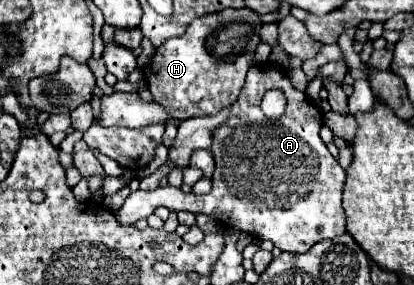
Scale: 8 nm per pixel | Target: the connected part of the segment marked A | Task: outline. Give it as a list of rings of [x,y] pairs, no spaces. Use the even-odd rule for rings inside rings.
[[[272,63],[254,65],[248,71],[238,101],[232,105],[232,119],[228,119],[216,133],[216,139],[212,139],[216,159],[212,191],[208,195],[188,193],[182,197],[176,187],[134,191],[122,209],[118,209],[116,219],[122,225],[134,225],[164,205],[170,211],[210,215],[224,227],[238,227],[248,235],[270,239],[282,251],[306,253],[314,243],[346,231],[346,215],[342,209],[346,171],[322,143],[318,135],[320,127],[320,109],[288,83],[284,71]],[[268,89],[282,89],[288,99],[286,113],[276,121],[266,117],[260,109],[260,101]]]

